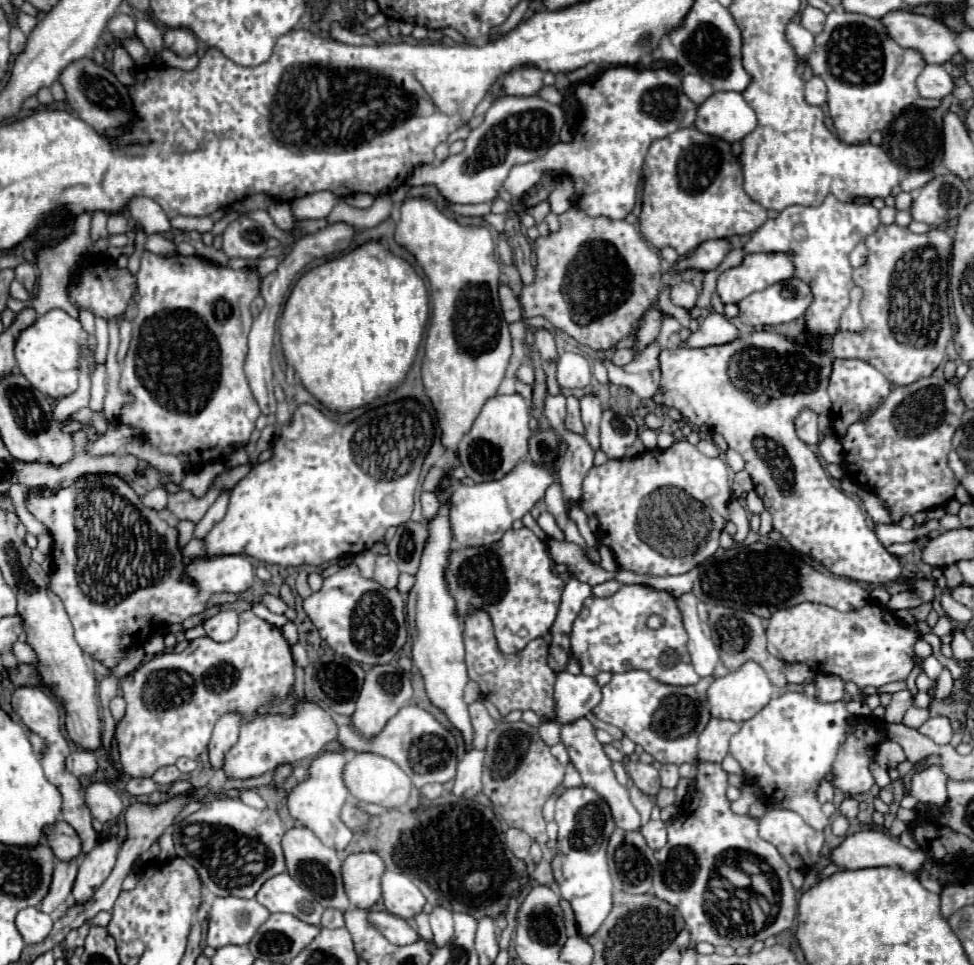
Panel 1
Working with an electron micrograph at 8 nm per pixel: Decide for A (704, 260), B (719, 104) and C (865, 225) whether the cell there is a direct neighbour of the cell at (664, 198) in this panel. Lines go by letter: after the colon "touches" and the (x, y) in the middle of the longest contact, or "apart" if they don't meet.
A: touches (704, 241)
B: touches (712, 134)
C: touches (759, 228)

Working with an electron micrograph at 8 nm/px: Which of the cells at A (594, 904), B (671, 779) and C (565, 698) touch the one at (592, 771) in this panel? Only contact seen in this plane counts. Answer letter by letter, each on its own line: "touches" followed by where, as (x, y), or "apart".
A: touches (604, 800)
B: apart
C: touches (573, 720)

